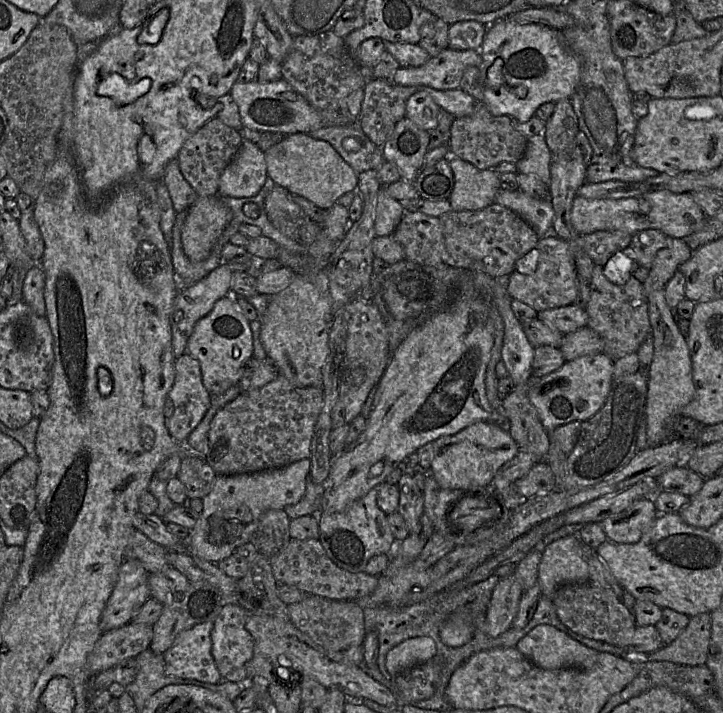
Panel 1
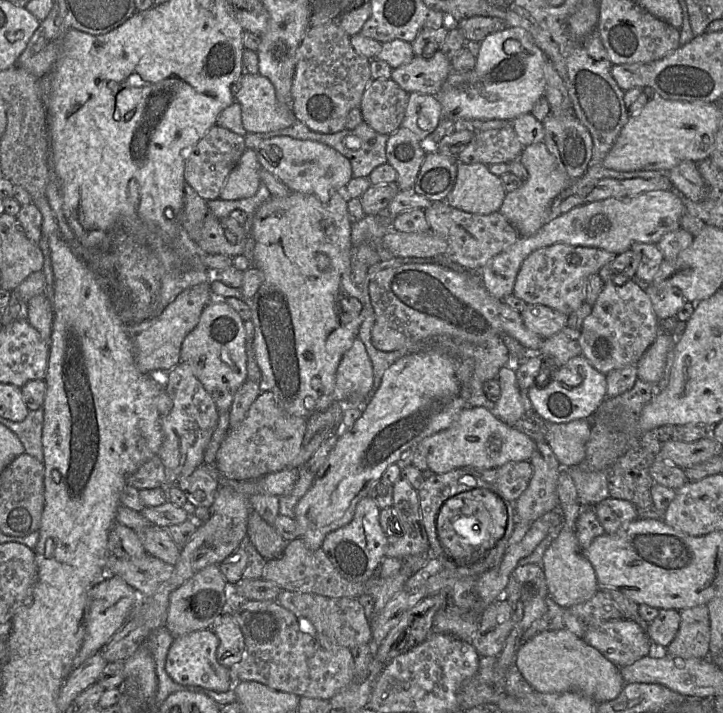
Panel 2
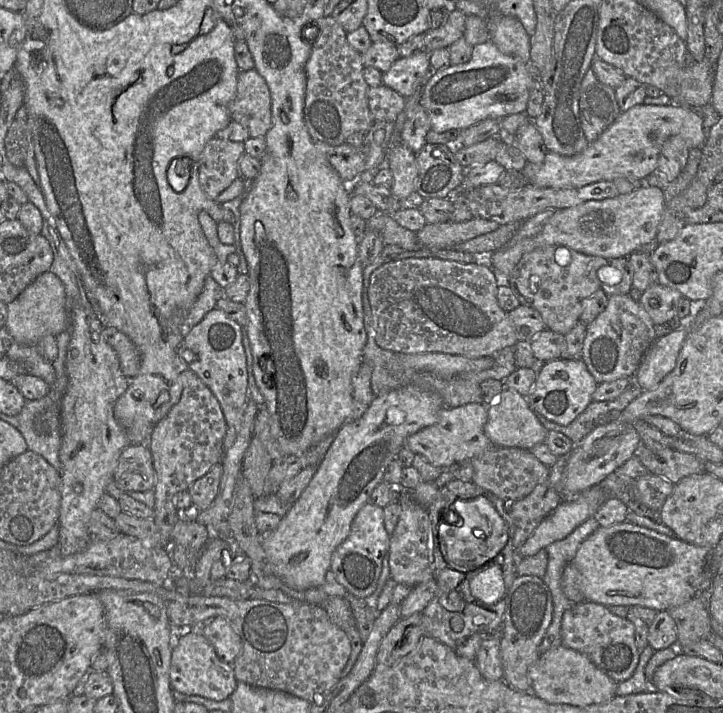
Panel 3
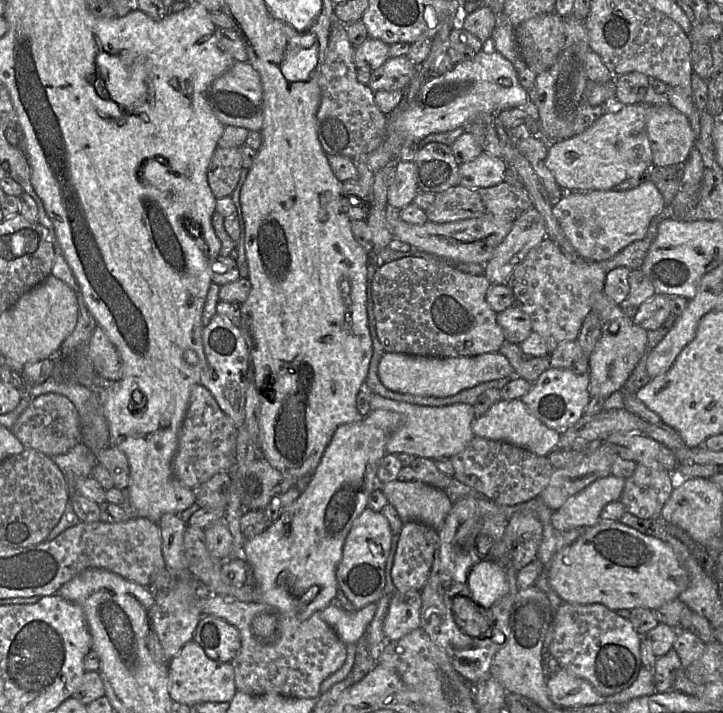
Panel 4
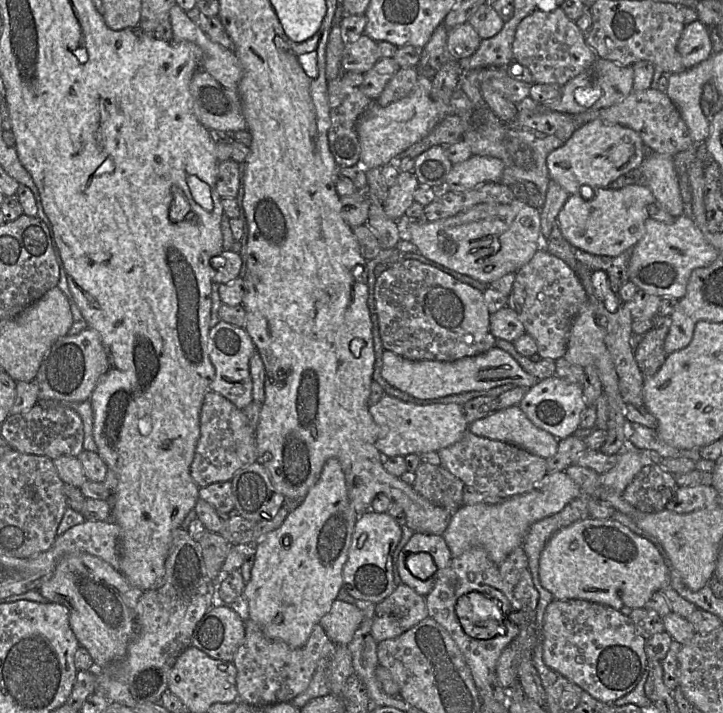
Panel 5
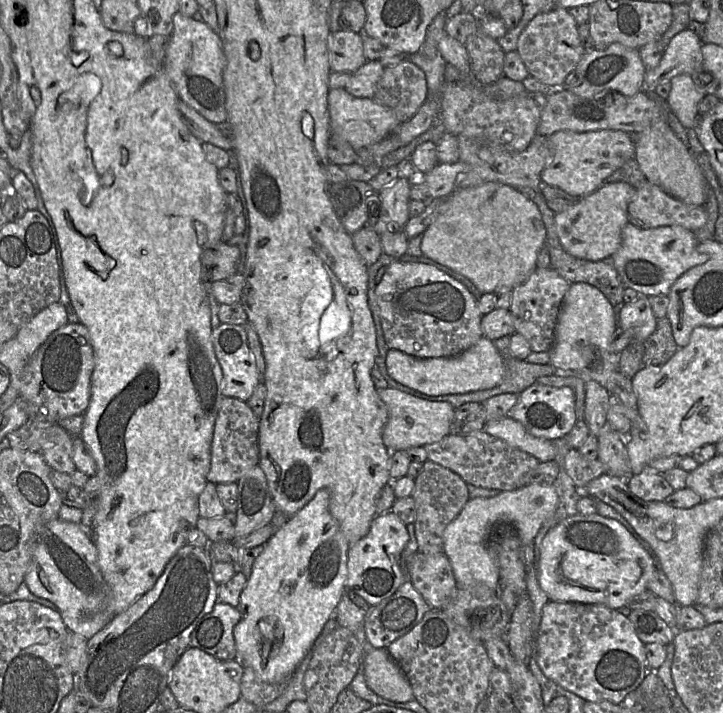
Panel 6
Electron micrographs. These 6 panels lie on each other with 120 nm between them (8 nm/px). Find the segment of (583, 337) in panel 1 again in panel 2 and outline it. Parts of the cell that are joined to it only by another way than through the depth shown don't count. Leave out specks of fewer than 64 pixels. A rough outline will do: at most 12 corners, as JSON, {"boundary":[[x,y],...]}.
{"boundary":[[566,326],[539,353],[552,371],[582,355],[580,330]]}

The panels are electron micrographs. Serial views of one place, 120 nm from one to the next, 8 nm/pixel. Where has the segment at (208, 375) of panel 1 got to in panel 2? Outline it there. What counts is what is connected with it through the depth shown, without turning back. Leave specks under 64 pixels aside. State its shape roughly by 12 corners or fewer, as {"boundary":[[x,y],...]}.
{"boundary":[[213,299],[182,343],[219,413],[248,377],[245,323]]}

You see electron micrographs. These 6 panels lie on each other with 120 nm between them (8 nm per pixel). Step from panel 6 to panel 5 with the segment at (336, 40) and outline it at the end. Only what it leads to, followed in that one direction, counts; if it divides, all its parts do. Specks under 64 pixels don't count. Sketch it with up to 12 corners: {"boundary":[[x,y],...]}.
{"boundary":[[362,34],[344,45],[341,68],[365,74],[381,59],[376,41]]}

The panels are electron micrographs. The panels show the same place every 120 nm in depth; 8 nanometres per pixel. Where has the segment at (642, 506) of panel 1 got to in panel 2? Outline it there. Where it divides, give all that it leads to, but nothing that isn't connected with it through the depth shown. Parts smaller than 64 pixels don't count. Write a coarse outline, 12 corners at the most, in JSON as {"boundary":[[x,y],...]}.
{"boundary":[[610,497],[594,510],[607,534],[640,517],[632,503]]}

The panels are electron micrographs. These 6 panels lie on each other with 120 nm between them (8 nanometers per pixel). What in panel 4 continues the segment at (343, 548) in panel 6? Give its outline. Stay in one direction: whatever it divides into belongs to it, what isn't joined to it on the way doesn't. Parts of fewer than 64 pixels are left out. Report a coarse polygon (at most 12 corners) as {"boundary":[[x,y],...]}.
{"boundary":[[401,423],[336,430],[305,491],[246,539],[263,602],[332,603],[353,522]]}

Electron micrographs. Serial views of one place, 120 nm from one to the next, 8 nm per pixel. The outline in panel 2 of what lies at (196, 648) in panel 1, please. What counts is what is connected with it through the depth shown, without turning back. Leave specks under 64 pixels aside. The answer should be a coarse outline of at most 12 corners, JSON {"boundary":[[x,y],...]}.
{"boundary":[[213,629],[174,639],[165,662],[178,684],[226,692]]}

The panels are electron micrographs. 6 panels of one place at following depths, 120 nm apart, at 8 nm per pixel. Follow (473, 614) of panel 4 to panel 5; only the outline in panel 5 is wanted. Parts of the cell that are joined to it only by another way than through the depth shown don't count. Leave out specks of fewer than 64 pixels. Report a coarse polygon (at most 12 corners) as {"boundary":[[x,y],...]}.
{"boundary":[[481,593],[460,596],[455,613],[473,638],[504,633],[499,606]]}

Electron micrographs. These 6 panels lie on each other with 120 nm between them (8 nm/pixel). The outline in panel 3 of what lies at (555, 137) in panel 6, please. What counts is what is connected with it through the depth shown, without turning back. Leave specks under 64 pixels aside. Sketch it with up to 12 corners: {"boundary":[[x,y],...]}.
{"boundary":[[638,104],[581,153],[527,162],[526,183],[641,179],[661,147],[707,140],[698,109]]}

